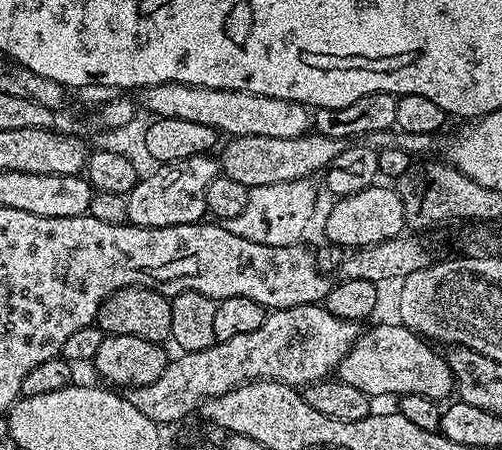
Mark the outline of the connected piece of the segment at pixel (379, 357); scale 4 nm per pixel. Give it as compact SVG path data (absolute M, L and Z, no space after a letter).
M401 323L394 324L375 325L368 333L367 330L360 332L359 338L355 340L353 347L345 355L345 359L341 359L337 370L338 380L357 387L357 391L365 391L365 395L372 399L391 396L394 398L396 395L404 397L410 393L425 395L432 399L444 399L443 397L447 396L450 398L455 387L455 380L446 356L442 352L438 353L435 350L438 348L430 340L424 339L411 329L406 329Z

